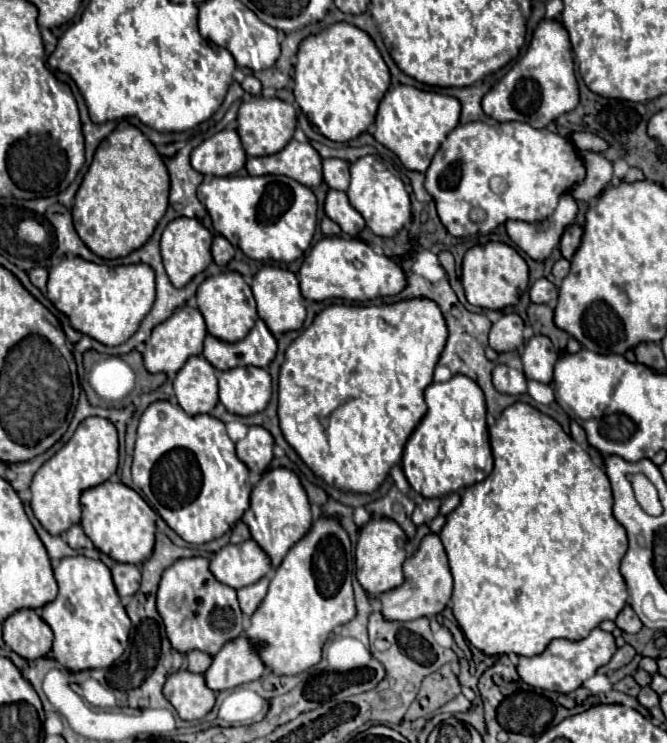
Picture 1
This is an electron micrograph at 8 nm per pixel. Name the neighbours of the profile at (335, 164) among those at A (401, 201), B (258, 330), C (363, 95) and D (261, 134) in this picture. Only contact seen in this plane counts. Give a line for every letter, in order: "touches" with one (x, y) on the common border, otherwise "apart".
A: touches (349, 176)
B: apart
C: apart
D: apart

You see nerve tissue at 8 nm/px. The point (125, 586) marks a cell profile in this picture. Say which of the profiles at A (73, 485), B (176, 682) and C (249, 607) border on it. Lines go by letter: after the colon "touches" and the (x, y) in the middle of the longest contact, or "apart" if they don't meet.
A: apart
B: apart
C: apart

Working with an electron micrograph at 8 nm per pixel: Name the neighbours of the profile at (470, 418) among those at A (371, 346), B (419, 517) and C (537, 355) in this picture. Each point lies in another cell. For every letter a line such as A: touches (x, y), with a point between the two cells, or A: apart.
A: touches (418, 422)
B: touches (432, 497)
C: apart

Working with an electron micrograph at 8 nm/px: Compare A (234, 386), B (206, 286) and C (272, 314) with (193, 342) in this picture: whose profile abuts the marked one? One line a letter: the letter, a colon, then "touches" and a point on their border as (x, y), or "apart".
A: apart
B: touches (204, 319)
C: apart

